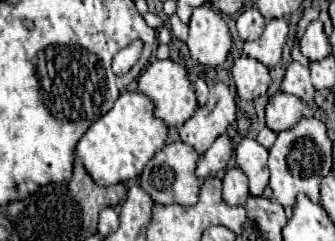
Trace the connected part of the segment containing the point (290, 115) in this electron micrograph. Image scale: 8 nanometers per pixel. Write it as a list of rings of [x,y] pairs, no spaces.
[[[277,92],[269,98],[265,112],[267,112],[267,126],[273,132],[281,132],[293,128],[303,118],[305,104],[297,100],[297,96],[293,94]]]

